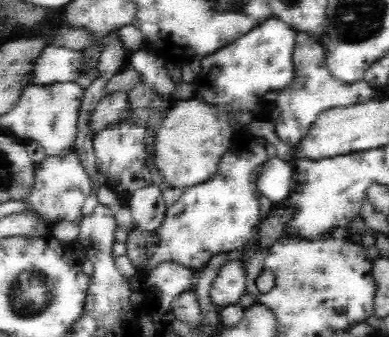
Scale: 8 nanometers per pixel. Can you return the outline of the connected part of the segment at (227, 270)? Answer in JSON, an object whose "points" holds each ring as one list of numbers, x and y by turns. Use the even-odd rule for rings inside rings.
{"points":[[227,261,219,268,217,276,209,286,209,299,219,308,237,305,239,297,245,293,245,277,239,261]]}

